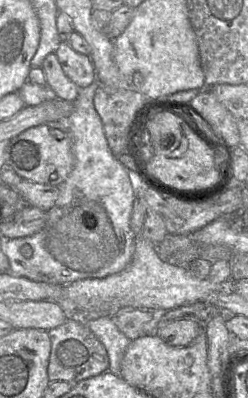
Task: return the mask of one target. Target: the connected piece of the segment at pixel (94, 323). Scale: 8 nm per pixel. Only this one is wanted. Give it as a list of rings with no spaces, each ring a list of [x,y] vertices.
[[[99,317],[84,322],[106,348],[108,371],[119,375],[123,356],[131,340],[117,328],[112,317]]]

